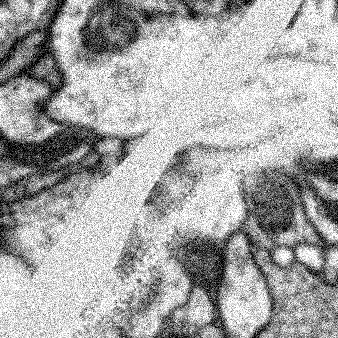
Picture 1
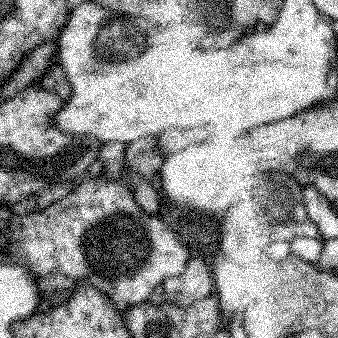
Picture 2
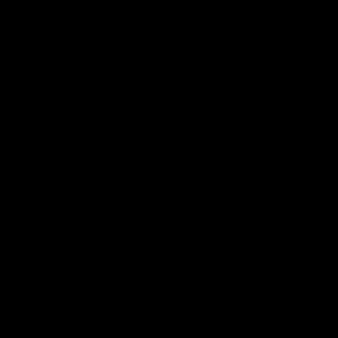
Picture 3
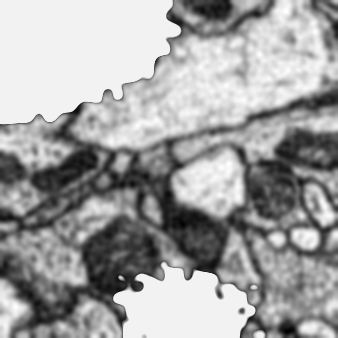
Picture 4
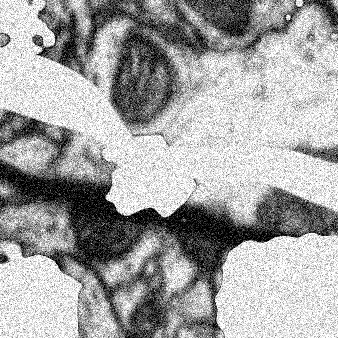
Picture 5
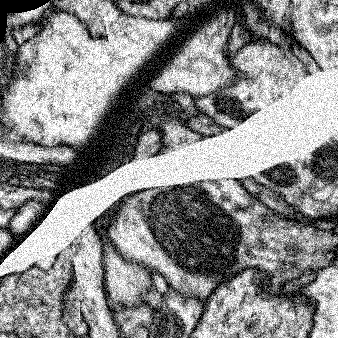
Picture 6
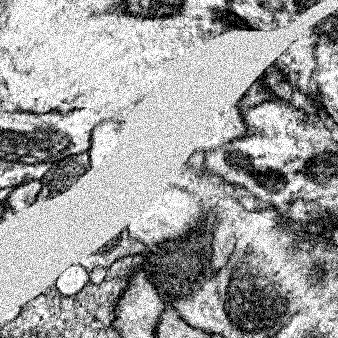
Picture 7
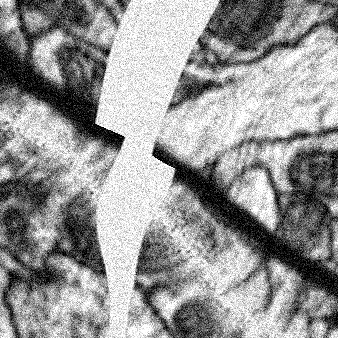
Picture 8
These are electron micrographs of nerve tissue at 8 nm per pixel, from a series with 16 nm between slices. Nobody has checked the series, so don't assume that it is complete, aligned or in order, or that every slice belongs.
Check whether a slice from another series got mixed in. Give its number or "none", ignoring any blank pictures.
none

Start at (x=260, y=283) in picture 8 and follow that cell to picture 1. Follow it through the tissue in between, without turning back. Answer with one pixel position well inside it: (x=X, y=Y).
(x=197, y=314)

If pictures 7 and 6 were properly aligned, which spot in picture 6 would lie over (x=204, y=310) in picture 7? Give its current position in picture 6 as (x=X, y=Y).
(x=128, y=229)

